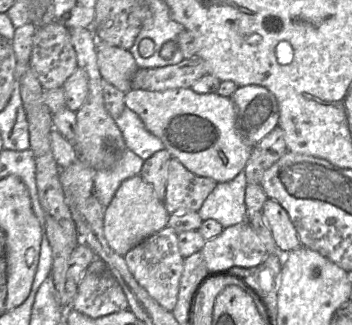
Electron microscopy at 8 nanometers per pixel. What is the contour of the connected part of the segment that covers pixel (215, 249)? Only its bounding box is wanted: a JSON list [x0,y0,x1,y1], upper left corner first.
[201,220,268,277]

